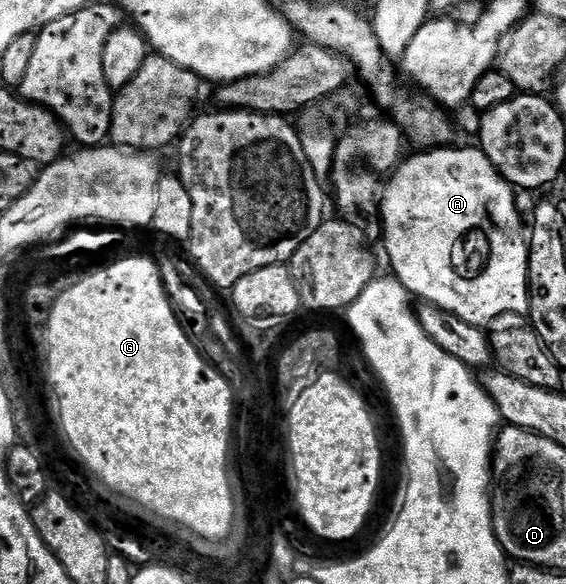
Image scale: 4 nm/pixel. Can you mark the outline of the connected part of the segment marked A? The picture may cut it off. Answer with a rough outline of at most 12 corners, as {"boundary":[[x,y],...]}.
{"boundary":[[475,145],[379,200],[407,294],[486,328],[531,310],[516,188]]}

